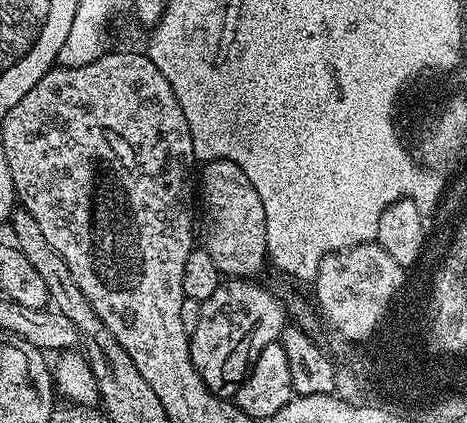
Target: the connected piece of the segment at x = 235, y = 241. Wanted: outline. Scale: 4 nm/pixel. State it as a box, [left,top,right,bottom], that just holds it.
[200,160,268,278]

